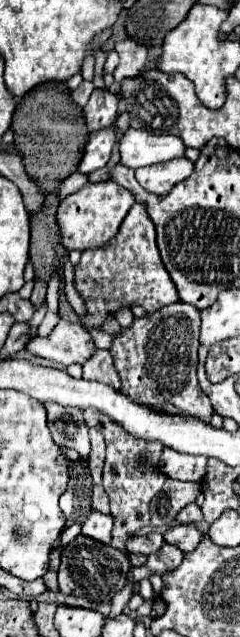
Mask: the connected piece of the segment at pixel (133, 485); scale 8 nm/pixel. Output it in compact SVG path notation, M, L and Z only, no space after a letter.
M94 409L84 411L84 421L88 427L94 427L104 435L108 447L104 465L104 489L110 497L110 513L116 519L110 545L122 551L124 555L130 555L126 543L130 537L134 537L138 529L150 525L150 513L148 513L150 501L166 481L166 475L158 469L164 445L158 445L156 441L138 441L136 437L130 437L130 433L122 431L120 425L114 425L114 421L108 421Z

